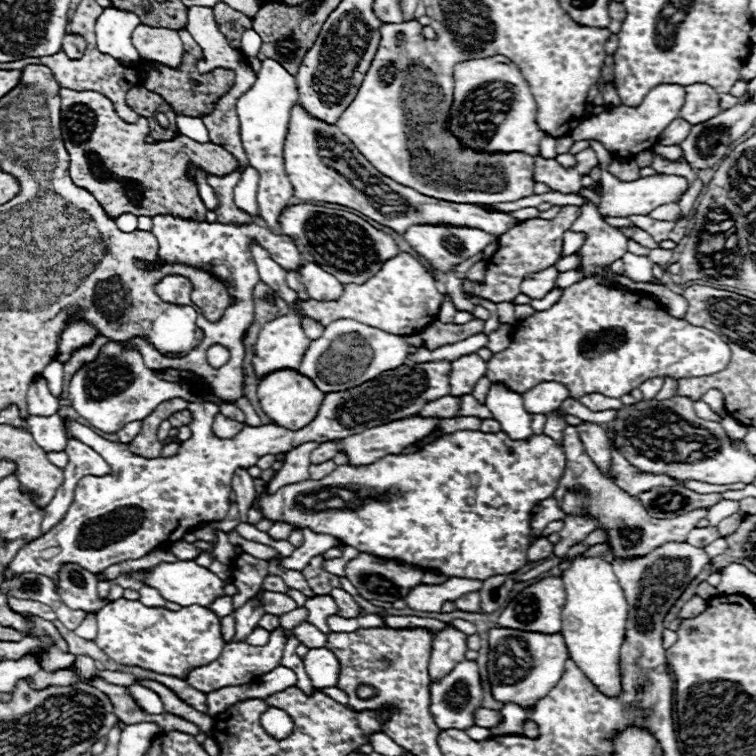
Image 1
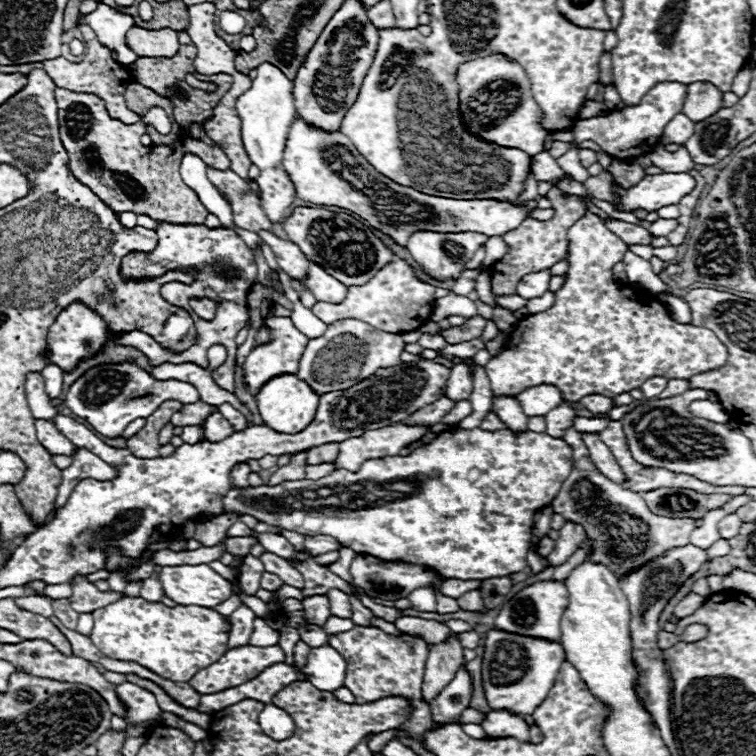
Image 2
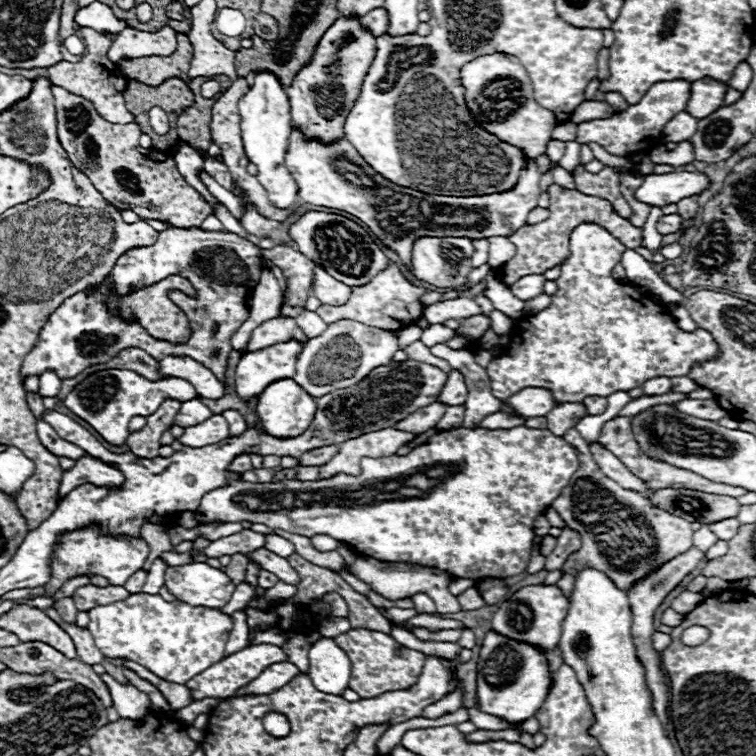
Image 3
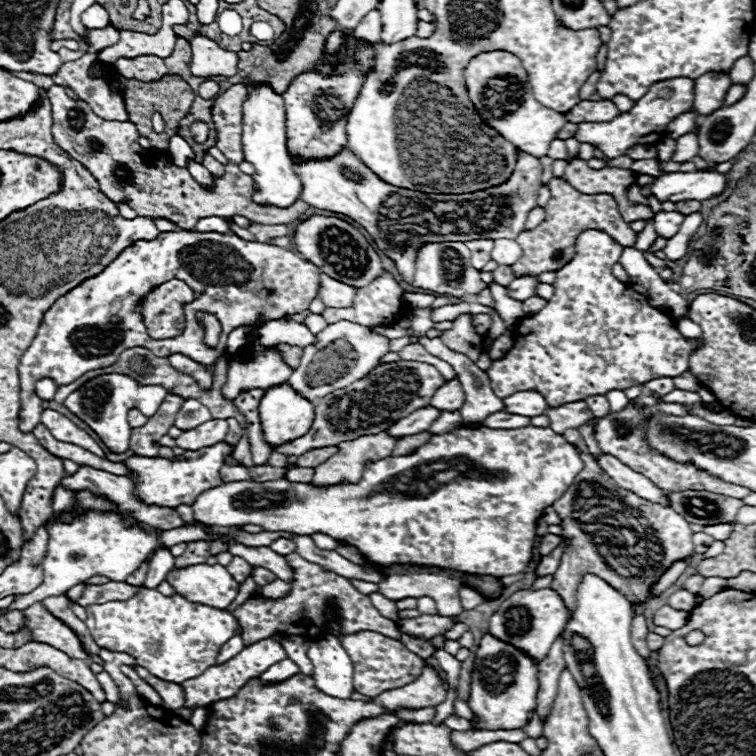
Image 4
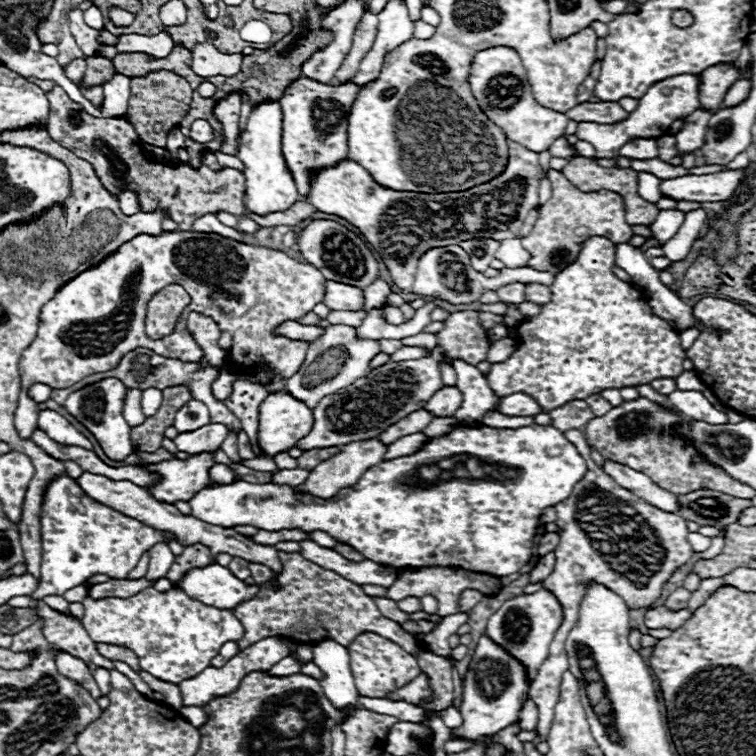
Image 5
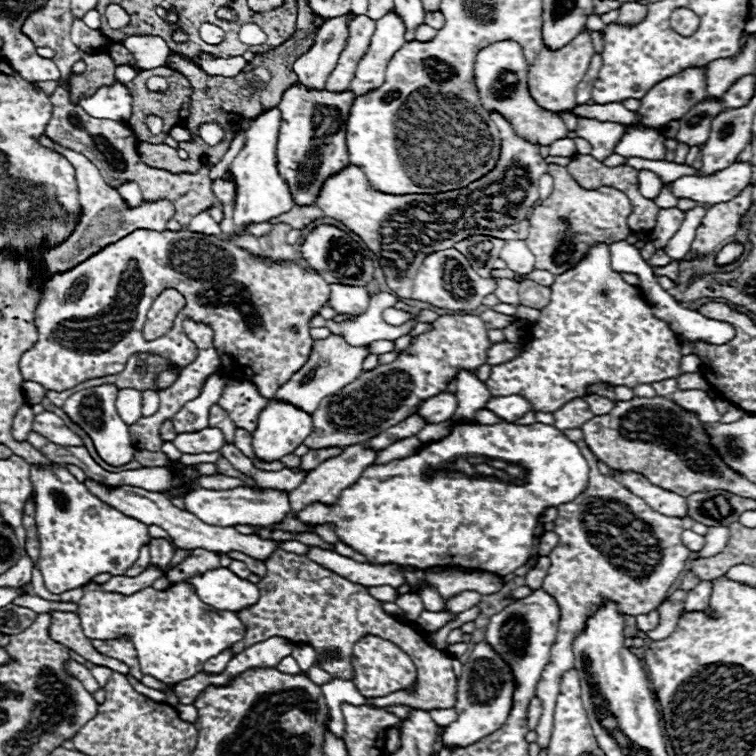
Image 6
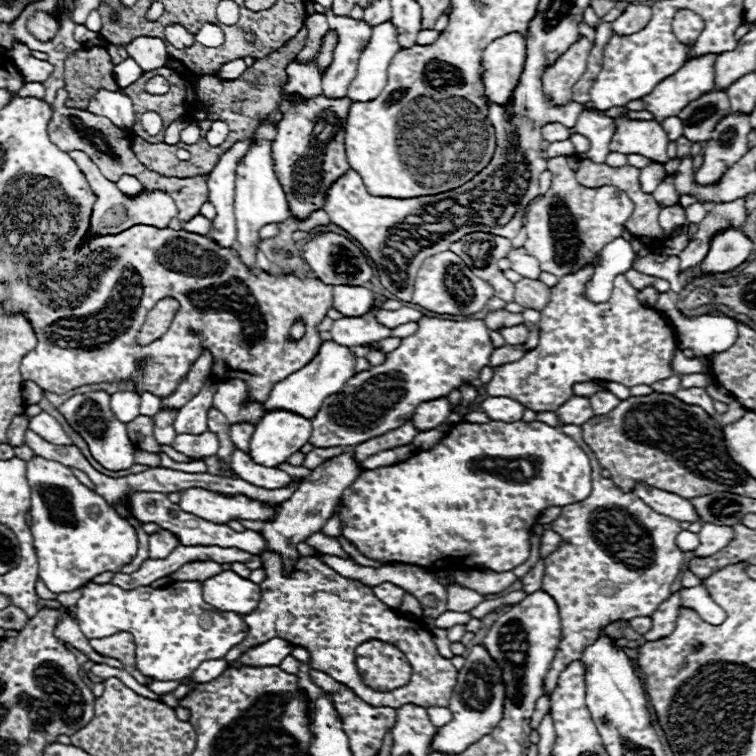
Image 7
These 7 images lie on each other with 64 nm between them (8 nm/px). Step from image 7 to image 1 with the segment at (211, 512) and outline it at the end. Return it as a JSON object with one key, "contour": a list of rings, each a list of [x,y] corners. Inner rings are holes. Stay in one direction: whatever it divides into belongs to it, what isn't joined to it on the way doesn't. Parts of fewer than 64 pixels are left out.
{"contour":[[[458,430],[452,434],[444,434],[438,440],[434,440],[432,444],[424,446],[418,452],[412,454],[392,454],[392,456],[384,456],[372,464],[360,466],[360,468],[352,468],[352,466],[338,466],[332,474],[328,474],[328,478],[322,478],[320,482],[312,482],[312,480],[304,480],[304,482],[294,482],[290,486],[282,486],[278,492],[270,494],[268,490],[262,492],[260,496],[254,498],[252,508],[260,508],[262,516],[272,520],[272,522],[288,522],[298,530],[310,528],[316,534],[330,534],[334,538],[338,538],[342,544],[346,546],[354,546],[360,552],[368,552],[372,556],[378,558],[386,558],[386,560],[402,560],[414,566],[424,566],[424,568],[432,568],[438,570],[440,574],[452,578],[476,578],[476,580],[486,580],[490,576],[500,576],[500,574],[512,574],[518,572],[522,566],[526,566],[526,556],[528,556],[528,548],[530,548],[530,522],[532,522],[532,508],[550,498],[554,494],[554,490],[558,488],[560,478],[564,476],[564,450],[558,442],[554,442],[552,438],[548,438],[546,434],[534,434],[528,440],[512,440],[506,432],[496,432],[496,434],[488,434],[488,432],[480,432],[480,430]]]}

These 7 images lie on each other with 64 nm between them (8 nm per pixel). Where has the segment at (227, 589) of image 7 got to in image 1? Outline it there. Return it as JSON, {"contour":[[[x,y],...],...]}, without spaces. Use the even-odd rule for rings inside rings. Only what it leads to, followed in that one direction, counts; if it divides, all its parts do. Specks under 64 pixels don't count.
{"contour":[[[194,562],[158,564],[150,568],[144,584],[156,586],[162,598],[180,606],[208,606],[216,598],[224,596],[224,580]]]}

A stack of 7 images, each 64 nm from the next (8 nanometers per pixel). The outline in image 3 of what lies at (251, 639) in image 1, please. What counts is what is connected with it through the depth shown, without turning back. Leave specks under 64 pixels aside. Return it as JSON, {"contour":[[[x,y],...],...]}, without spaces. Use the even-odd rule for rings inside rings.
{"contour":[[[271,628],[268,630],[256,630],[254,633],[254,638],[252,640],[253,644],[274,644],[277,646],[282,646],[285,638],[283,632],[279,628]]]}

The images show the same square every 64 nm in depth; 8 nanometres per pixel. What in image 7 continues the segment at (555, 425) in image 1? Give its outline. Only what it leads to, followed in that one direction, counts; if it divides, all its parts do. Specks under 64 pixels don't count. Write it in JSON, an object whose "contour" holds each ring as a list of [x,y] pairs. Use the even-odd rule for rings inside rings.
{"contour":[[[572,396],[556,410],[556,414],[562,424],[578,424],[578,426],[594,416],[590,400],[586,396]]]}

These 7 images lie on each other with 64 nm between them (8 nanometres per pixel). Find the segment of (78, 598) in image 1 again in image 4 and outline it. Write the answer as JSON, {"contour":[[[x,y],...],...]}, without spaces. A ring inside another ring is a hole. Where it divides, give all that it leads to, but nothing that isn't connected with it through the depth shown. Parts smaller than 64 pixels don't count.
{"contour":[[[110,580],[106,584],[86,586],[82,598],[78,600],[78,604],[88,606],[88,604],[100,604],[100,602],[108,602],[108,600],[126,600],[126,598],[132,598],[138,590],[140,590],[140,586]]]}

